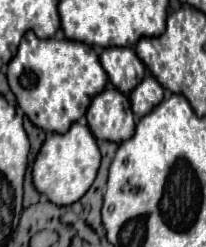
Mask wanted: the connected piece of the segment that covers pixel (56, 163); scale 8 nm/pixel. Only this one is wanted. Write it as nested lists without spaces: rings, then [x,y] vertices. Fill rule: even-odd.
[[[72,124],[66,134],[52,134],[42,144],[34,166],[32,180],[40,194],[46,194],[50,202],[58,206],[68,206],[84,196],[84,192],[92,186],[96,172],[100,166],[100,150],[96,146],[96,138],[92,136],[86,124]]]

